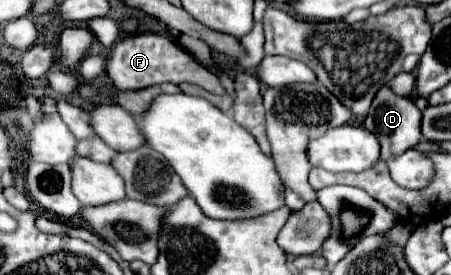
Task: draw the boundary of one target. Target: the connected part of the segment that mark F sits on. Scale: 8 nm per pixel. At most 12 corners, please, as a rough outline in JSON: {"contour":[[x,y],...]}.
{"contour":[[156,32],[130,34],[106,58],[122,90],[190,82],[224,88],[184,48]]}

